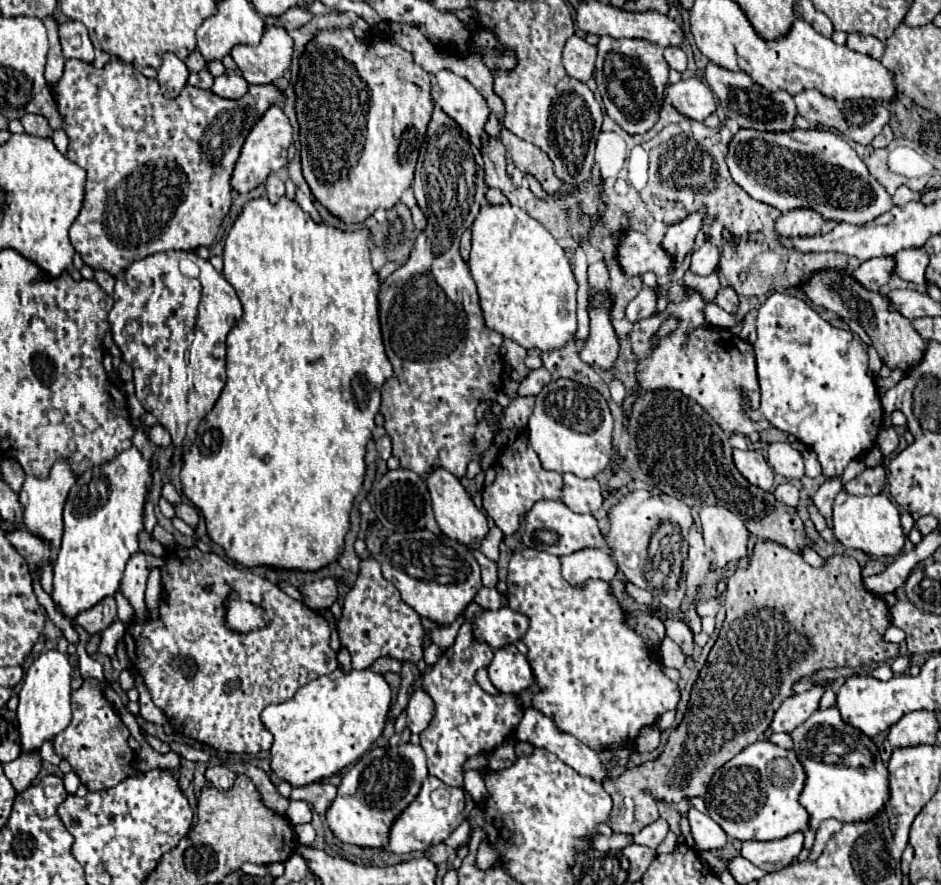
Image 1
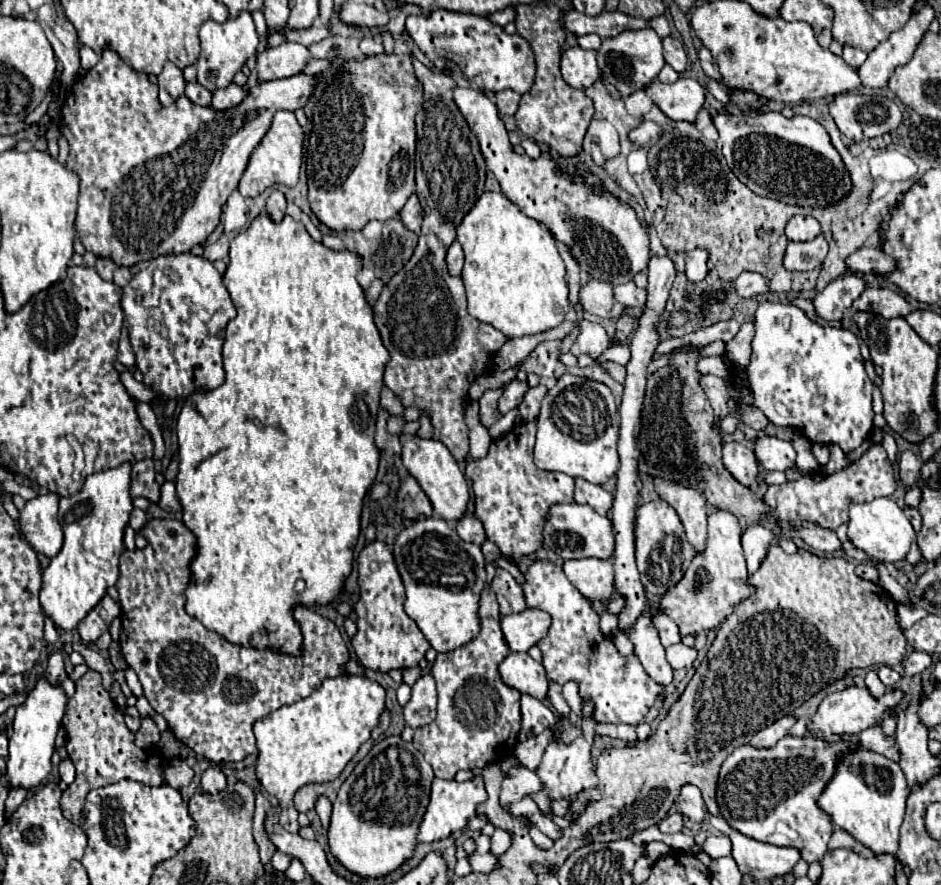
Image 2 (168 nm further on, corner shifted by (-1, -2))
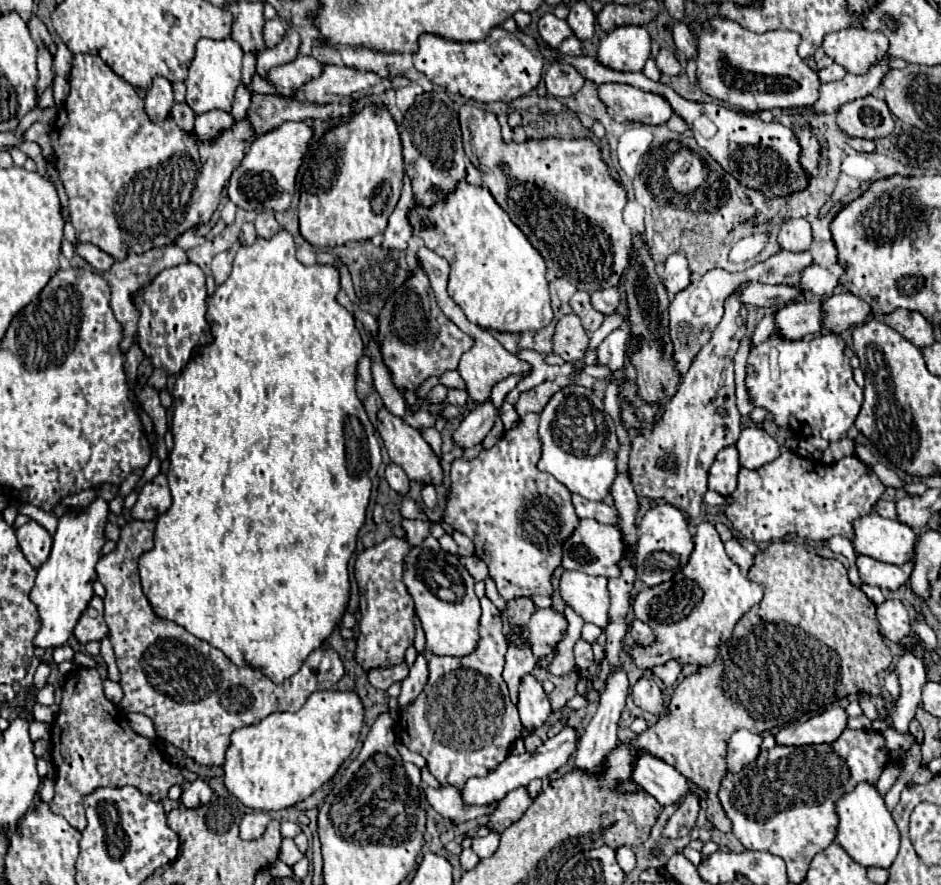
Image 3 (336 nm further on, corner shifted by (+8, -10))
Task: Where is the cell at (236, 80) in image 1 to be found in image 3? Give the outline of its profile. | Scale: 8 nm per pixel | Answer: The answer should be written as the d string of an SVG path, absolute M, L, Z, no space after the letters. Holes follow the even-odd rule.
M210 110L208 114L200 114L196 116L196 124L194 124L194 134L204 142L204 144L210 144L210 140L230 128L234 124L234 116L226 110Z

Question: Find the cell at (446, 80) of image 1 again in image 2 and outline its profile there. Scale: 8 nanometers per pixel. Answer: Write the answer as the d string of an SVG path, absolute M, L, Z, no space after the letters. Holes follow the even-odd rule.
M457 86L453 90L453 100L457 102L461 114L465 114L465 120L473 134L477 136L487 168L499 180L505 196L513 204L517 204L523 214L547 226L557 242L569 246L583 272L587 272L595 280L617 286L633 280L637 272L647 268L647 228L641 224L633 206L603 188L599 178L591 174L585 164L579 164L575 172L569 172L549 152L541 152L537 160L531 160L527 154L517 154L509 142L495 102L481 90ZM575 178L581 178L583 182L577 182Z

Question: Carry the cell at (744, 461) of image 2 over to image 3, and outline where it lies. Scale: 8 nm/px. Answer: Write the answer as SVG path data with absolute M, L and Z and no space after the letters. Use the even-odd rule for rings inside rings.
M728 446L720 450L710 466L708 488L720 494L732 494L736 490L738 470L740 470L740 462L736 454L736 446Z

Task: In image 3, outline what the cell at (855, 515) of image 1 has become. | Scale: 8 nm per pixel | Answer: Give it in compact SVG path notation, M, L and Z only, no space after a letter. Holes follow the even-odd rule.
M870 512L856 518L854 526L854 550L888 564L904 564L914 558L916 534L910 526L886 520L880 514Z

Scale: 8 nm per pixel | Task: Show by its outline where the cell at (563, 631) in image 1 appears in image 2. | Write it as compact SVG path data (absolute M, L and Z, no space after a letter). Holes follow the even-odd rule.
M537 560L525 574L525 584L521 588L529 608L545 610L553 618L549 634L537 644L543 652L547 678L559 684L575 680L579 684L579 694L583 698L593 698L597 722L639 724L655 698L665 694L665 688L657 686L657 682L645 674L635 654L621 656L613 646L613 640L599 632L599 614L593 612L591 602L567 580L563 568ZM595 638L599 638L599 642Z

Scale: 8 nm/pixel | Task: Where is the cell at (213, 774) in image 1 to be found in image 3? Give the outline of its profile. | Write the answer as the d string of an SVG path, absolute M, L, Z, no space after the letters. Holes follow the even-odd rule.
M200 778L194 780L190 784L190 788L184 790L182 796L180 796L180 800L186 808L196 808L196 806L202 806L202 804L208 804L210 798L212 798L212 788L208 786L208 782L204 782Z

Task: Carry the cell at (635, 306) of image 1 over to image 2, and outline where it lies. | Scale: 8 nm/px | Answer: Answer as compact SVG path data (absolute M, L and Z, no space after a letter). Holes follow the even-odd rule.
M621 316L617 322L617 330L615 330L615 342L623 342L623 338L627 338L633 332L635 320L631 316Z

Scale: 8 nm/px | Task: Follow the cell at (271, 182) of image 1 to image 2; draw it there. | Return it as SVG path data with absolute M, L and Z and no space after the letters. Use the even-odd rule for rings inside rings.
M275 190L275 192L267 198L267 214L271 216L273 222L281 222L281 220L283 220L283 216L285 216L285 206L287 206L285 196L283 196L279 190Z

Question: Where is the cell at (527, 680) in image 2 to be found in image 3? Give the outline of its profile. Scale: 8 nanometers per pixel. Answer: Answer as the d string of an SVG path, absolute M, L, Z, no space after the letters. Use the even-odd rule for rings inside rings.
M526 674L520 682L518 710L520 710L520 720L524 728L540 728L552 714L550 702L542 684L530 674Z

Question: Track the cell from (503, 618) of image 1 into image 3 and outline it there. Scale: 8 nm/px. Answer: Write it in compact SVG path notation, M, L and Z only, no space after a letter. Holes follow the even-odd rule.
M538 608L520 632L508 632L506 640L514 646L528 646L536 658L548 654L566 634L568 622L552 608Z

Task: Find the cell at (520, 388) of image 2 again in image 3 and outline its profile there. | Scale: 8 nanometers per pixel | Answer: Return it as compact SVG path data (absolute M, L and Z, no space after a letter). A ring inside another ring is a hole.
M492 400L476 406L460 424L460 428L454 432L454 442L456 446L470 448L480 444L486 434L492 430L494 422L498 418L498 408L492 404Z

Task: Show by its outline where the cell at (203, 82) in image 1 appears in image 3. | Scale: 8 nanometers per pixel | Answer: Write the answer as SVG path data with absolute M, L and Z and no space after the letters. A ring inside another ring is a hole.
M174 102L170 114L172 114L172 118L178 122L178 126L180 126L184 132L192 132L196 114L194 114L194 110L192 110L186 102Z

